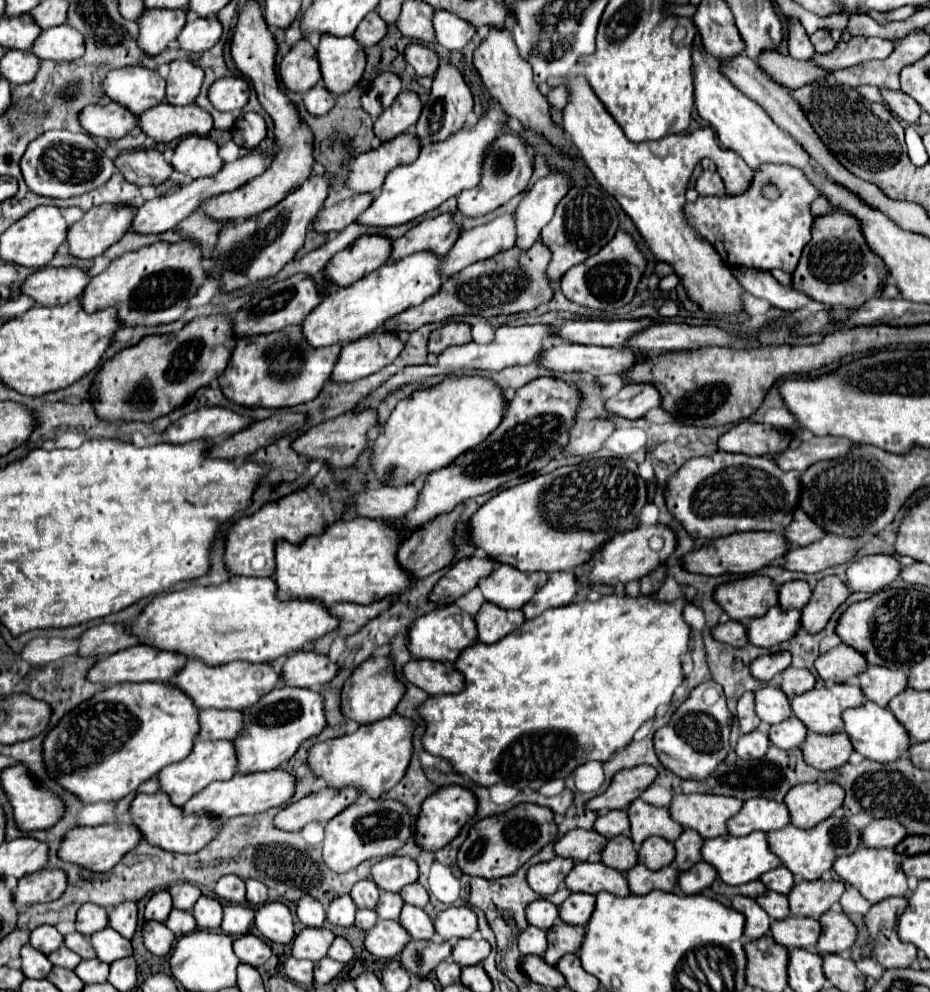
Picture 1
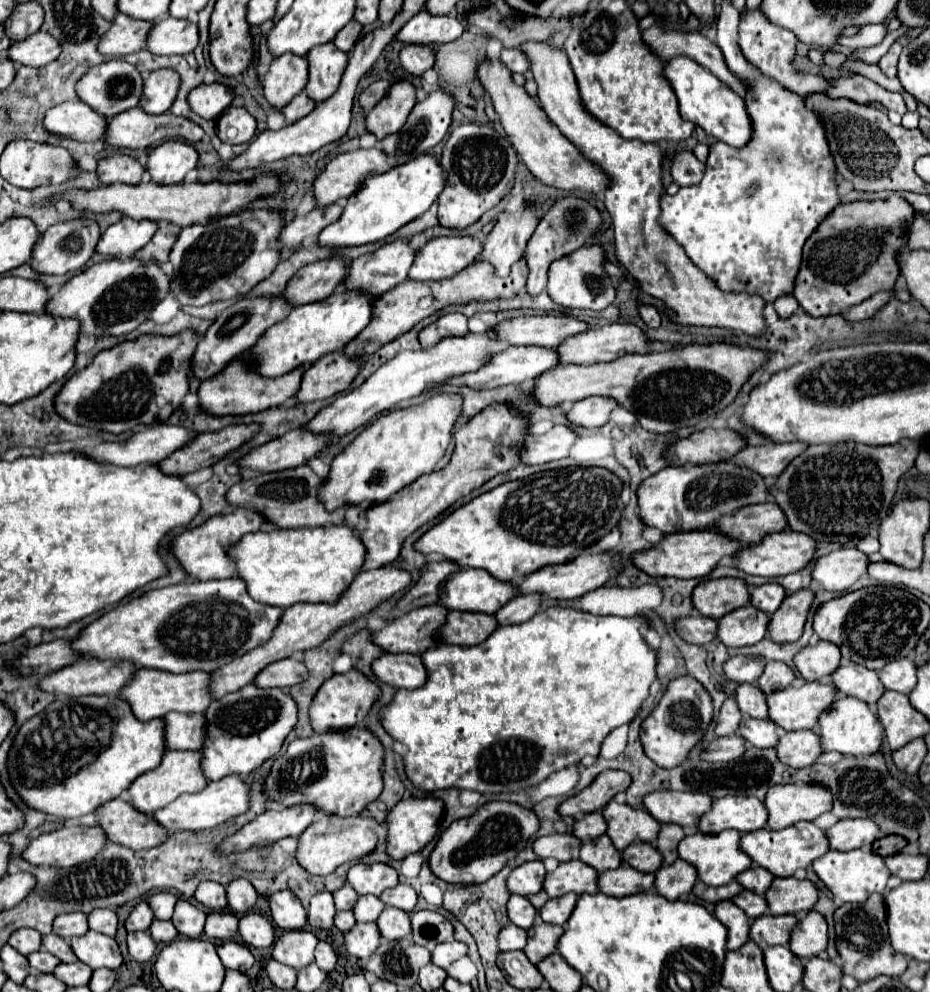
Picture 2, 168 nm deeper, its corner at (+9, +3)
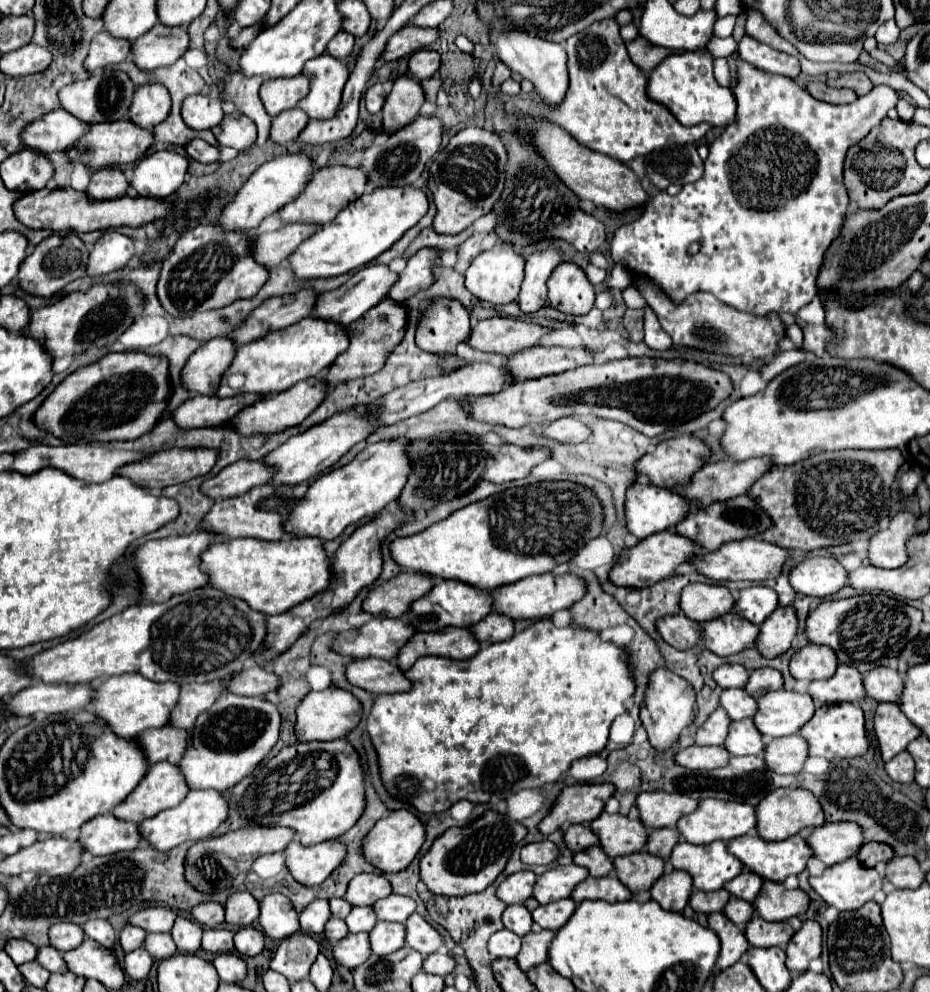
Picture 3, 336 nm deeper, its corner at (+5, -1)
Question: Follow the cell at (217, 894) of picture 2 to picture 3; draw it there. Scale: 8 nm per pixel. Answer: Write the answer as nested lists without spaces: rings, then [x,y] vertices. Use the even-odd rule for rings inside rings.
[[[215,901],[199,903],[191,909],[191,913],[193,913],[193,919],[205,927],[217,927],[225,921],[225,907]]]

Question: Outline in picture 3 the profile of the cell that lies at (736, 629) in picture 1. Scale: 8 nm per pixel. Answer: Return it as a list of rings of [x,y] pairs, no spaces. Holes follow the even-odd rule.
[[[683,613],[659,619],[657,629],[661,637],[677,649],[691,649],[701,643],[701,623],[687,619]]]

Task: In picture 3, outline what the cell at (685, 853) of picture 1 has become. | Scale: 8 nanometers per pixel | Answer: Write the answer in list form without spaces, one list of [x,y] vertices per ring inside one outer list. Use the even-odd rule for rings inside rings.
[[[653,829],[649,839],[647,839],[647,851],[651,855],[661,857],[663,861],[669,861],[669,855],[673,851],[673,847],[679,843],[681,835],[677,829]]]

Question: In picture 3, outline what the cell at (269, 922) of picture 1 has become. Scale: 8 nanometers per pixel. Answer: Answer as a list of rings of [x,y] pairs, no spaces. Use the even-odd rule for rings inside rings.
[[[241,927],[235,931],[235,949],[241,955],[259,955],[265,949],[265,937],[255,927]]]

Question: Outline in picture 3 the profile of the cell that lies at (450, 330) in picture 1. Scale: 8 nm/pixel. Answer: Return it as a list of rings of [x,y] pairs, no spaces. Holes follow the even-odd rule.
[[[437,299],[427,313],[423,315],[415,341],[419,349],[427,353],[449,355],[455,353],[455,347],[469,339],[469,313],[467,309],[453,299]]]

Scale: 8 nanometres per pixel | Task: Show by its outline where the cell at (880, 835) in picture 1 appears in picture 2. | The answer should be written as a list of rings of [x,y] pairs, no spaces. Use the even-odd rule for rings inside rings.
[[[841,819],[825,831],[829,839],[829,849],[849,851],[859,847],[869,847],[883,833],[871,819]]]

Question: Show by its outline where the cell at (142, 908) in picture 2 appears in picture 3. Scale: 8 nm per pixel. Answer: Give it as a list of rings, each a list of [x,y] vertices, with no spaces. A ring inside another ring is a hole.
[[[127,925],[127,927],[121,931],[121,937],[119,937],[123,951],[129,953],[129,951],[133,951],[133,949],[143,947],[145,935],[147,935],[147,933],[141,931],[141,927],[129,927],[129,925]]]

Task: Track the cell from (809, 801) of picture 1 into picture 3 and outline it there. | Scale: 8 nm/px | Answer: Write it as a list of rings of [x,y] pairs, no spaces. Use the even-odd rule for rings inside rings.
[[[777,789],[757,805],[757,833],[761,839],[783,841],[791,835],[797,835],[803,827],[819,827],[823,823],[825,815],[821,811],[821,805],[807,789]]]

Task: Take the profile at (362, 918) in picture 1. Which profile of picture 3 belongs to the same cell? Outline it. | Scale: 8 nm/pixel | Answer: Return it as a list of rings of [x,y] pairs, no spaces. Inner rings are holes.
[[[329,919],[327,927],[325,927],[325,937],[329,943],[337,943],[347,935],[349,935],[349,929],[345,927],[343,919]]]

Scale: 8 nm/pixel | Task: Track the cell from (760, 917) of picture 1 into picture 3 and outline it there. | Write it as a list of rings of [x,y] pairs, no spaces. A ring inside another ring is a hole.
[[[711,913],[709,927],[721,939],[721,955],[717,959],[715,969],[723,971],[741,959],[741,955],[747,951],[749,943],[745,939],[745,933],[735,923],[731,923],[731,919],[725,917],[725,913]]]

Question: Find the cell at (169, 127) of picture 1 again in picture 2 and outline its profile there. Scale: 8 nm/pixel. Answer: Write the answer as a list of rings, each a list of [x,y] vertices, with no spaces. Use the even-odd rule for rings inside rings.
[[[133,107],[129,111],[123,111],[121,115],[113,117],[109,121],[109,127],[105,131],[105,143],[109,147],[127,147],[127,149],[147,149],[151,147],[153,143],[159,143],[159,141],[167,141],[167,139],[185,139],[187,143],[197,143],[201,141],[205,135],[205,131],[195,125],[193,121],[189,119],[183,119],[183,117],[177,117],[173,113],[161,113],[161,115],[149,115],[145,111],[141,111],[141,107]]]

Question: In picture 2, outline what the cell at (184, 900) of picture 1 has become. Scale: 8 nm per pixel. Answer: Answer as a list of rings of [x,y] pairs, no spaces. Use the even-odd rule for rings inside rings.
[[[161,891],[161,893],[151,895],[147,899],[147,903],[149,903],[155,919],[171,919],[173,907],[177,903],[177,897],[175,895],[169,895],[169,891]]]

